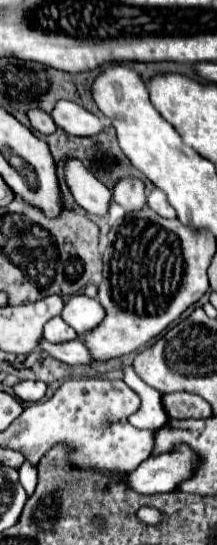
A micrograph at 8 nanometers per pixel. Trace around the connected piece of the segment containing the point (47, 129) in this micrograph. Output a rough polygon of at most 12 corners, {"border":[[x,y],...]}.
{"border":[[43,110],[27,112],[31,126],[49,136],[57,130],[55,122]]}

